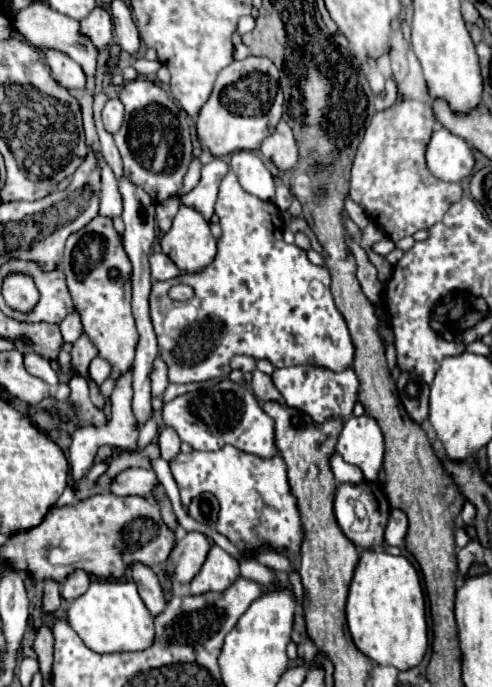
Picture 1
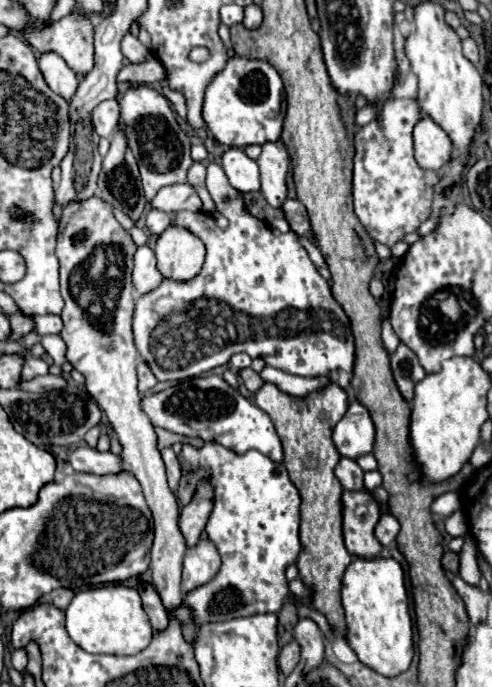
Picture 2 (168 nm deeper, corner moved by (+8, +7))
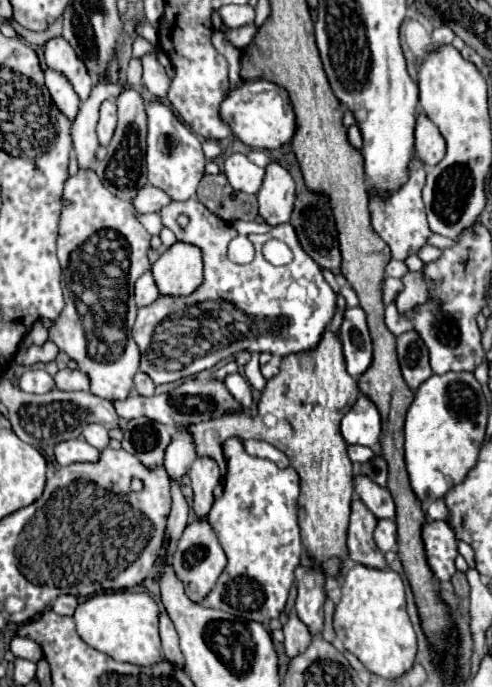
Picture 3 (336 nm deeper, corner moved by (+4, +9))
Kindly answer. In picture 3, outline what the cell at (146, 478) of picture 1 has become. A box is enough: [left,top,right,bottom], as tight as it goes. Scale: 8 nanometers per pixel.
[54,437,100,465]

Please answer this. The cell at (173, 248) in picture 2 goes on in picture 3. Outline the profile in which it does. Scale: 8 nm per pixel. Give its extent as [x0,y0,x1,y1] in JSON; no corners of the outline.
[152,241,202,295]

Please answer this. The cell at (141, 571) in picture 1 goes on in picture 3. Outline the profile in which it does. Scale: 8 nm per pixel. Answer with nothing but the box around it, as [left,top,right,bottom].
[160,611,184,665]

